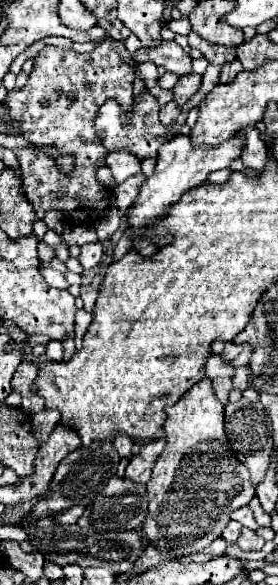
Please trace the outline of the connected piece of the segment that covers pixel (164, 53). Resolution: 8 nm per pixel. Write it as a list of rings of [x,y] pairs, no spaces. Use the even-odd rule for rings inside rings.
[[[161,39],[157,47],[141,47],[135,53],[135,61],[139,64],[153,62],[157,67],[165,67],[179,77],[191,73],[191,57],[185,55],[185,51],[175,41]]]

